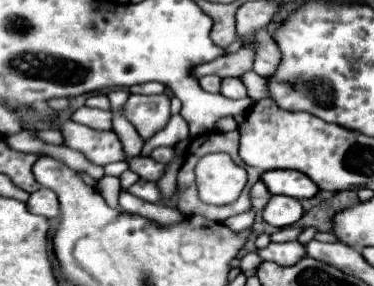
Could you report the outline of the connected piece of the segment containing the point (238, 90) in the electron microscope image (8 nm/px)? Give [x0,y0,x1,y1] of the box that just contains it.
[220,78,247,100]

